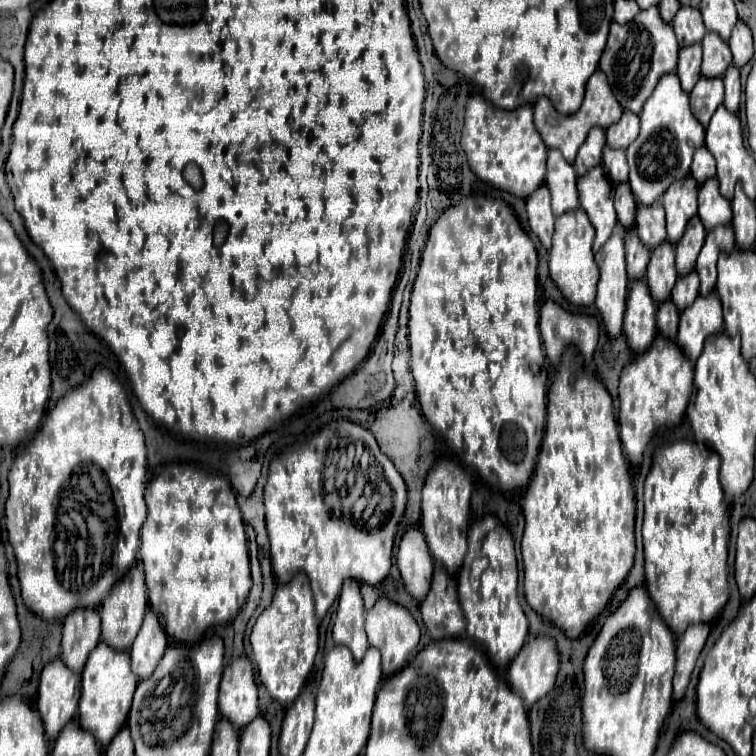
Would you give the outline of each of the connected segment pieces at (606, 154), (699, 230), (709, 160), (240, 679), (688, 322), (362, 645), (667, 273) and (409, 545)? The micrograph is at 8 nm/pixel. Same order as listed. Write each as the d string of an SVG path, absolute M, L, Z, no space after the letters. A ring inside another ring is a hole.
M604 147L602 165L606 167L608 177L614 183L628 181L628 165L626 165L626 153L624 151L618 151L616 147Z
M696 215L690 219L682 239L676 243L676 269L680 275L686 275L694 269L698 251L702 249L702 243L704 243L704 237L706 237L706 229Z
M700 145L694 151L694 161L692 161L690 173L698 181L698 185L702 185L708 177L716 175L716 163L714 163L714 157L710 155L710 151L708 151L706 145Z
M240 655L230 665L226 665L220 683L218 705L220 713L230 719L238 731L244 729L260 713L254 671L246 655Z
M712 289L708 295L698 295L698 299L690 307L680 311L680 325L678 325L676 341L682 347L682 351L686 353L686 357L690 361L696 361L698 355L702 353L704 341L718 331L722 331L722 301L718 299L718 291Z
M346 579L342 585L332 639L338 645L346 645L356 661L360 661L368 649L364 631L364 605L360 597L360 583L356 579Z
M664 241L652 249L652 259L648 263L648 273L646 273L646 281L656 303L668 299L676 279L678 273L674 269L674 245L670 241Z
M418 523L410 525L402 535L398 547L398 569L406 585L406 591L416 601L420 601L430 587L434 559L430 555L430 549L426 547L426 537L422 535Z

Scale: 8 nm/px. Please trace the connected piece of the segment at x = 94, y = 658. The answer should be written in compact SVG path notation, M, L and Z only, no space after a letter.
M100 643L90 653L90 659L86 661L86 667L82 671L82 697L78 707L78 721L98 739L102 747L106 747L116 735L116 731L126 723L136 685L138 679L132 673L128 651L114 651L112 647L106 647L106 643Z

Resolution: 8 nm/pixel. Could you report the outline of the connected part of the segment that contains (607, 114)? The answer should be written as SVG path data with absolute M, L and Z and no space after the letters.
M598 69L586 83L586 95L584 95L584 101L580 105L580 109L572 115L562 115L554 109L552 101L548 97L538 97L538 101L534 103L534 123L536 123L536 129L538 133L542 135L546 147L556 147L562 151L564 159L568 163L574 163L576 159L576 153L578 153L578 147L584 143L586 139L586 133L594 127L594 125L600 125L600 127L610 127L612 123L616 123L622 115L622 107L618 103L618 99L614 97L614 93L610 91L610 85L606 81L606 75L602 75L602 71Z

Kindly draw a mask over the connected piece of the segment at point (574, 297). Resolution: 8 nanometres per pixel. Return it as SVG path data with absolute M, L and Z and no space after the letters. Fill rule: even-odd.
M582 209L566 211L566 215L556 217L556 229L554 229L552 249L550 249L550 275L558 283L564 297L574 305L592 305L594 303L600 271L594 261L592 239L594 239L594 229Z

